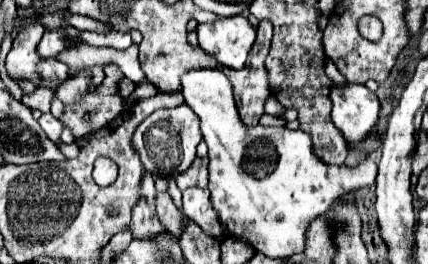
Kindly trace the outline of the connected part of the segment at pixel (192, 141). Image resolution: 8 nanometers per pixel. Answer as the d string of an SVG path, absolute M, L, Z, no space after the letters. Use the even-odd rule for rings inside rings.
M181 106L179 118L167 120L165 126L157 126L155 130L147 128L141 136L137 136L137 132L133 132L133 148L137 150L137 154L141 156L141 164L145 168L145 172L151 172L159 178L171 178L177 176L179 172L183 172L187 166L191 166L191 162L195 160L195 148L201 142L201 130L199 130L199 118L189 110L189 106Z

